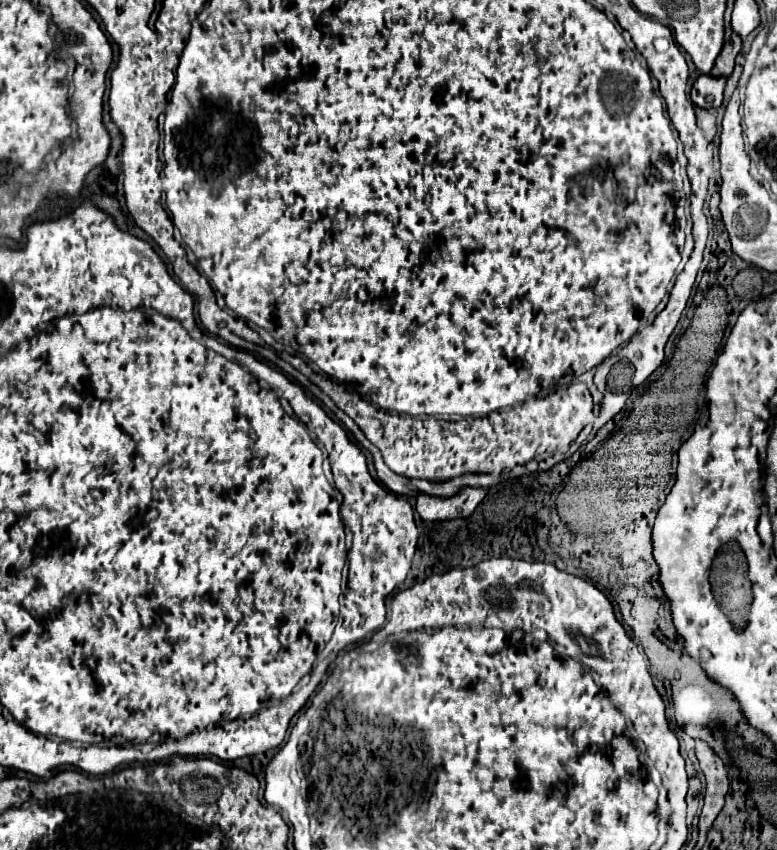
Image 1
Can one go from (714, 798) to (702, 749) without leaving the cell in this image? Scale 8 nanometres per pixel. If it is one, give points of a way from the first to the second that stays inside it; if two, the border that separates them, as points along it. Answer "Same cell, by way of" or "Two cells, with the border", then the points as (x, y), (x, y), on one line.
Same cell, by way of (711, 774)

